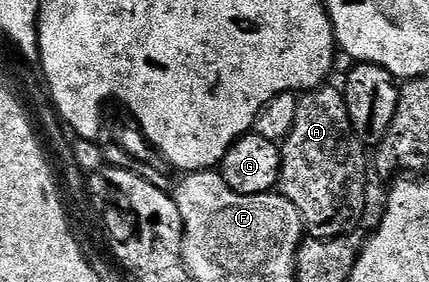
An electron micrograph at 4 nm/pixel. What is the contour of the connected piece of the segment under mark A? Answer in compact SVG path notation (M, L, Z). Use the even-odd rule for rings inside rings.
M321 87L305 92L300 97L300 106L298 107L298 115L294 115L294 127L289 131L287 137L284 138L280 145L280 180L278 182L279 192L284 194L286 199L290 199L290 203L294 203L294 207L298 209L304 220L307 232L314 237L321 237L323 241L328 241L331 237L341 237L347 233L357 232L361 228L360 220L364 217L364 208L368 205L368 165L370 169L370 157L366 152L366 146L360 140L360 136L354 131L350 115L346 111L346 103L344 102L344 94L339 88L328 89L329 87Z

